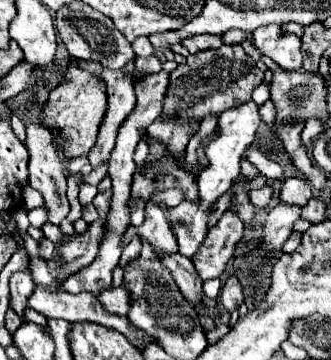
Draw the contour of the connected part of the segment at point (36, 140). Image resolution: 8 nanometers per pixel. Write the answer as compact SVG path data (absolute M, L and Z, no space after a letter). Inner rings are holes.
M24 123L26 125L26 149L30 153L30 163L28 163L28 185L36 191L42 193L44 201L46 201L46 209L48 209L48 221L54 225L60 225L60 221L68 215L70 205L66 199L66 177L62 173L58 155L56 155L56 147L54 147L54 139L50 135L50 131L40 125L40 123Z

